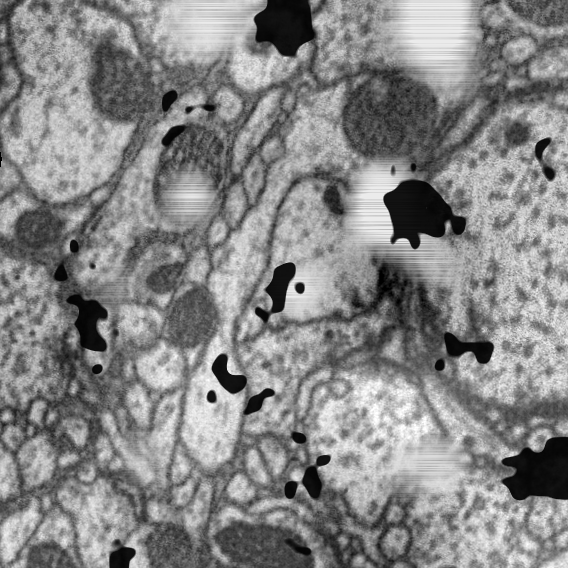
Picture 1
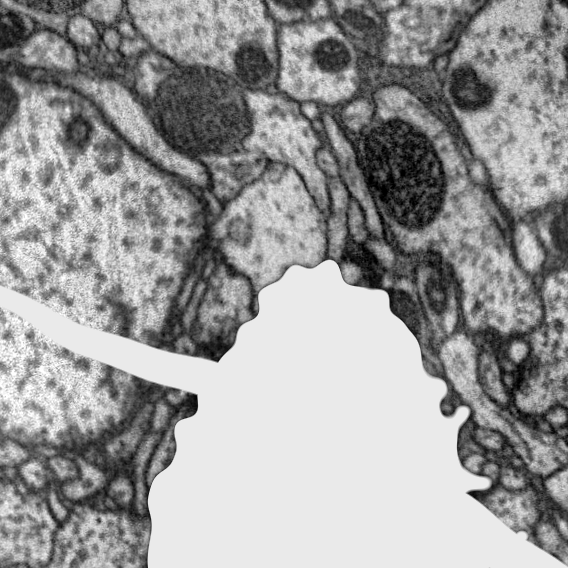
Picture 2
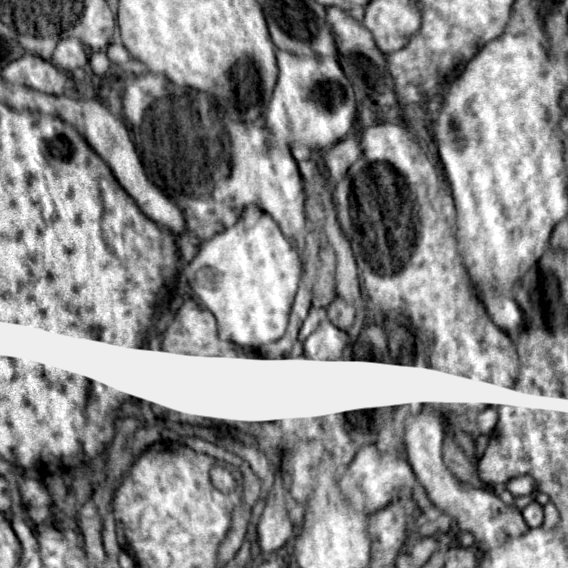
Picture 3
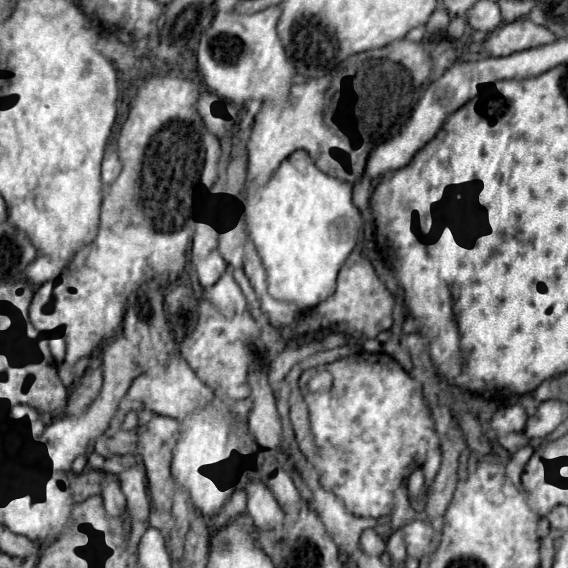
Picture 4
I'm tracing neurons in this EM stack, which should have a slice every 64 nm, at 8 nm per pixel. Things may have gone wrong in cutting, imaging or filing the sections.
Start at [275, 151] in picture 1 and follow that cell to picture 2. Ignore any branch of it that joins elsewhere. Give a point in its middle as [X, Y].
[327, 160]

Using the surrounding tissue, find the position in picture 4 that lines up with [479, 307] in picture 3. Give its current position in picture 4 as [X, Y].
[72, 262]

